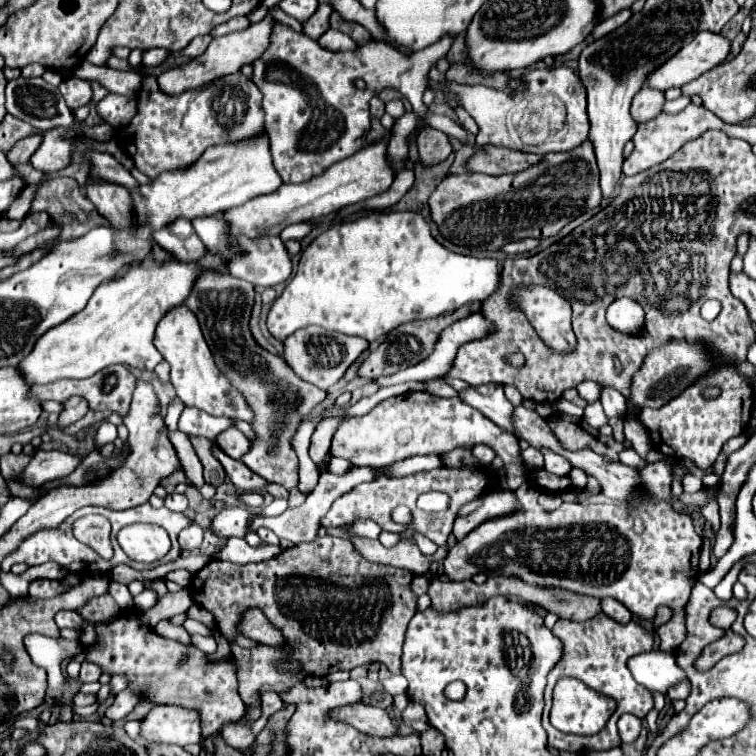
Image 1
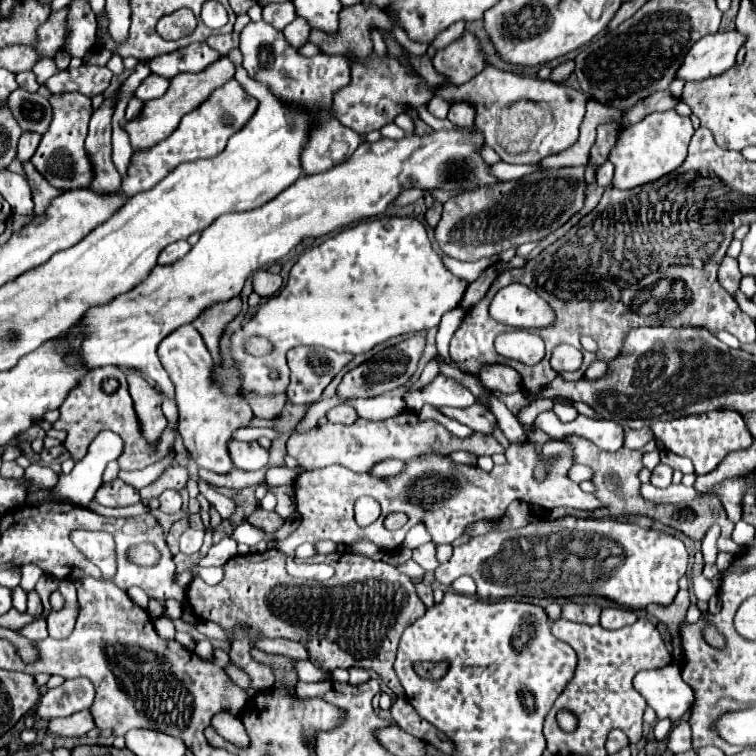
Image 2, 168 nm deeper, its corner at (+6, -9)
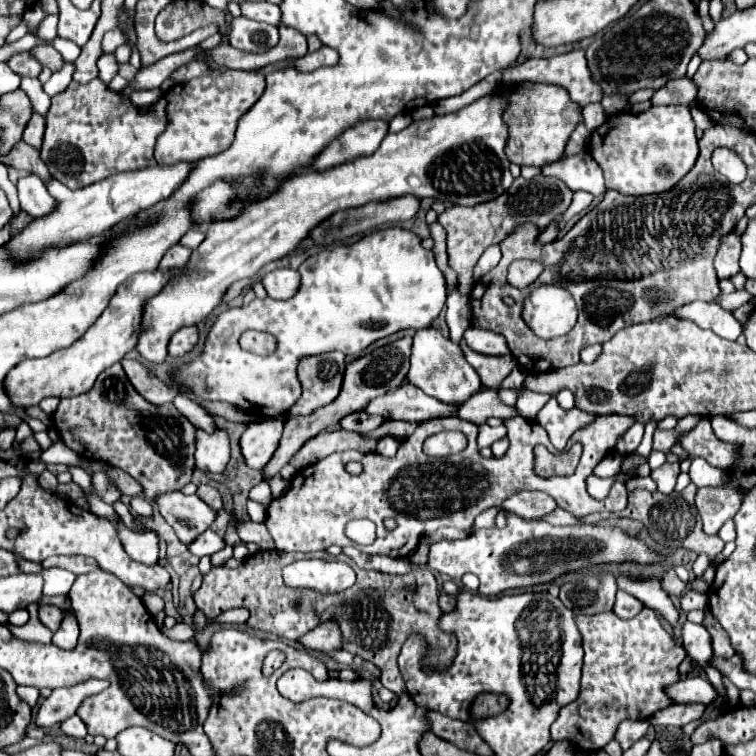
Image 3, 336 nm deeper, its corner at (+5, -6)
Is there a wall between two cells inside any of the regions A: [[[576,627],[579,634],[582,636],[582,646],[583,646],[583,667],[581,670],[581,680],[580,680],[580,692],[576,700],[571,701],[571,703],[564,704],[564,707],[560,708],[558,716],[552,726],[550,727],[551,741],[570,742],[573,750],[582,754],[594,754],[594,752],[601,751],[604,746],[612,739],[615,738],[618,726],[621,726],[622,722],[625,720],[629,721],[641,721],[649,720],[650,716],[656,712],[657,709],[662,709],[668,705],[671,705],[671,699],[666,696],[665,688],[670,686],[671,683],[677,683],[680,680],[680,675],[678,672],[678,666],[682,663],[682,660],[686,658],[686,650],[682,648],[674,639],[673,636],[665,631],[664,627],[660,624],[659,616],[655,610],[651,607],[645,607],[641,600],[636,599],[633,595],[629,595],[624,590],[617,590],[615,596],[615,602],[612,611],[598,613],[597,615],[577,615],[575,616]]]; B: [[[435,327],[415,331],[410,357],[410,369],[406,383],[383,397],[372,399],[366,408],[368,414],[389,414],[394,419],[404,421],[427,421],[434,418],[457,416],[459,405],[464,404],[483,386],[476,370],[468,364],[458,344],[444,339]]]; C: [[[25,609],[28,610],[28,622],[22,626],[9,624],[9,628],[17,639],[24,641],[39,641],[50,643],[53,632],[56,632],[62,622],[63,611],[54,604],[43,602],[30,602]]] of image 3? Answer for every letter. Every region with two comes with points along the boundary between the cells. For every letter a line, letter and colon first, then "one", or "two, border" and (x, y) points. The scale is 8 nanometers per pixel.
A: two, border (644, 606), (633, 617), (626, 619), (620, 618), (611, 611)
B: two, border (410, 382), (429, 396), (450, 404)
C: two, border (39, 602), (36, 609), (38, 618), (52, 632)

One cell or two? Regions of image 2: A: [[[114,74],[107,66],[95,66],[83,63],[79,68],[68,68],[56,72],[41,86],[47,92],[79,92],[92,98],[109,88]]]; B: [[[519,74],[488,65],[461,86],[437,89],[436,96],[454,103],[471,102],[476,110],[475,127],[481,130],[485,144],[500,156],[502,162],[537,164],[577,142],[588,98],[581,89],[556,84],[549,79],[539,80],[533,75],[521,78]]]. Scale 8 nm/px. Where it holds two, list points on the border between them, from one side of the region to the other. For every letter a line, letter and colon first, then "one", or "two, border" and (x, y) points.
A: one
B: one

